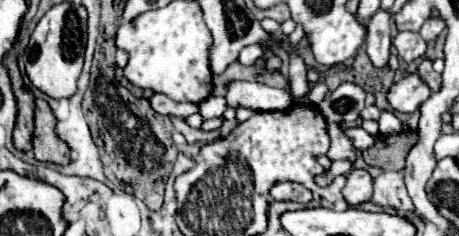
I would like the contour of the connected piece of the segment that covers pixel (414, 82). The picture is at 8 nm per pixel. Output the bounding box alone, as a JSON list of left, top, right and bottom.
[387,73,431,113]

